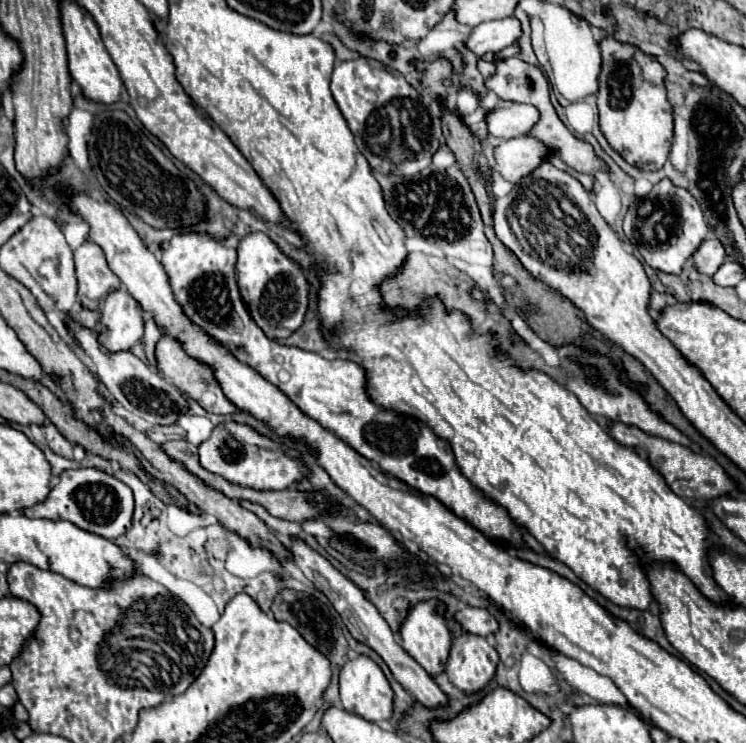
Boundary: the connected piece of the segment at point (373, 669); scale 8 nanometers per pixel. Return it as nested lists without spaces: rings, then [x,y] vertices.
[[[357,656],[355,660],[349,660],[339,674],[339,688],[341,688],[341,704],[345,710],[355,712],[371,722],[389,720],[393,716],[395,694],[387,682],[383,670],[371,658]]]

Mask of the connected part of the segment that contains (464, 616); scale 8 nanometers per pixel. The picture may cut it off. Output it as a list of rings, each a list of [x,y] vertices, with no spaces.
[[[467,606],[459,612],[455,612],[453,618],[459,622],[459,626],[465,632],[471,632],[477,636],[487,636],[487,634],[493,634],[497,630],[497,620],[485,608]]]

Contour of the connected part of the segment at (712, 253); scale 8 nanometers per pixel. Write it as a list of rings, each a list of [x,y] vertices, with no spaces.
[[[711,236],[711,238],[707,238],[707,242],[703,242],[703,246],[699,246],[699,250],[693,254],[691,262],[699,272],[713,276],[719,270],[719,266],[725,262],[725,256],[727,254],[725,254],[723,242],[717,236]]]

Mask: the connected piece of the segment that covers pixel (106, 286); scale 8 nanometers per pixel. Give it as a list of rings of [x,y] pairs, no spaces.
[[[85,240],[73,252],[73,260],[77,276],[77,296],[85,308],[97,310],[99,300],[103,300],[113,290],[113,284],[121,282],[107,266],[103,250],[91,240]]]

